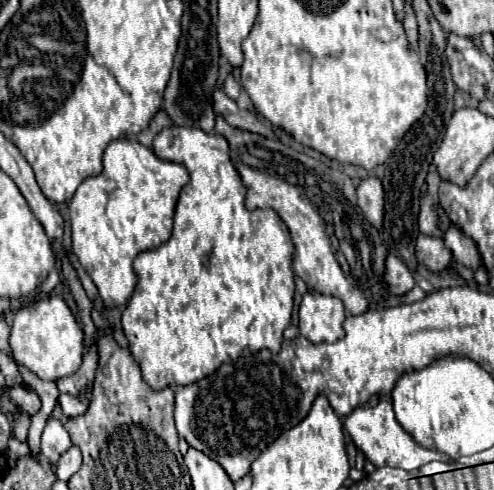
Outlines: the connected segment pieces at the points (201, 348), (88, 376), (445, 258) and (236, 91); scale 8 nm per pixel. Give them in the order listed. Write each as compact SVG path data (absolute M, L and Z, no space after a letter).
M166 127L162 129L152 143L154 153L164 159L164 161L172 161L172 163L182 163L188 173L190 173L190 181L188 185L180 191L178 203L176 203L176 211L174 211L174 229L172 229L172 237L160 245L154 251L144 251L140 255L136 255L134 259L134 271L138 275L138 285L128 301L128 307L122 313L122 329L124 335L128 339L130 345L130 353L136 359L144 381L154 389L166 389L166 387L176 387L176 385L190 385L196 383L200 379L204 379L206 375L214 373L222 363L235 363L242 355L250 355L256 353L260 349L268 349L272 353L280 351L282 347L282 333L284 329L290 325L290 317L292 317L292 305L294 305L294 271L292 271L292 241L288 235L288 229L284 227L282 219L272 211L272 209L256 209L256 211L248 211L244 207L244 187L240 183L240 177L230 161L228 155L228 141L222 135L216 133L204 133L196 127Z
M90 347L86 351L86 355L84 355L82 367L76 373L56 379L56 385L58 385L60 393L68 393L68 395L74 395L76 397L76 395L88 391L92 387L96 369L98 369L98 349L96 347Z
M418 235L416 239L416 259L424 267L428 267L434 273L444 271L450 263L454 263L452 253L444 247L444 241L440 237L430 235Z
M228 75L226 81L224 81L224 93L230 97L230 99L236 99L240 95L240 83L234 79L234 75Z

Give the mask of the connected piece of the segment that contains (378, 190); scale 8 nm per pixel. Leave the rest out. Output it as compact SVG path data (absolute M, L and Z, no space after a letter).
M368 177L358 185L358 207L364 217L376 227L382 227L384 219L384 189L376 177Z

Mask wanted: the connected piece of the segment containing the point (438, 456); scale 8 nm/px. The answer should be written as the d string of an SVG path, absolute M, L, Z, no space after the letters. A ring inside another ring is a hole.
M384 397L376 407L358 407L354 409L346 421L344 421L344 427L348 429L354 445L358 449L362 449L362 453L376 465L376 467L398 467L398 469L404 469L404 471L414 471L414 469L420 469L422 465L430 463L430 461L452 461L448 455L440 453L440 451L432 451L432 449L426 449L422 445L418 445L410 433L404 431L404 427L396 421L396 415L394 415L394 409L392 409L392 399L390 397Z

